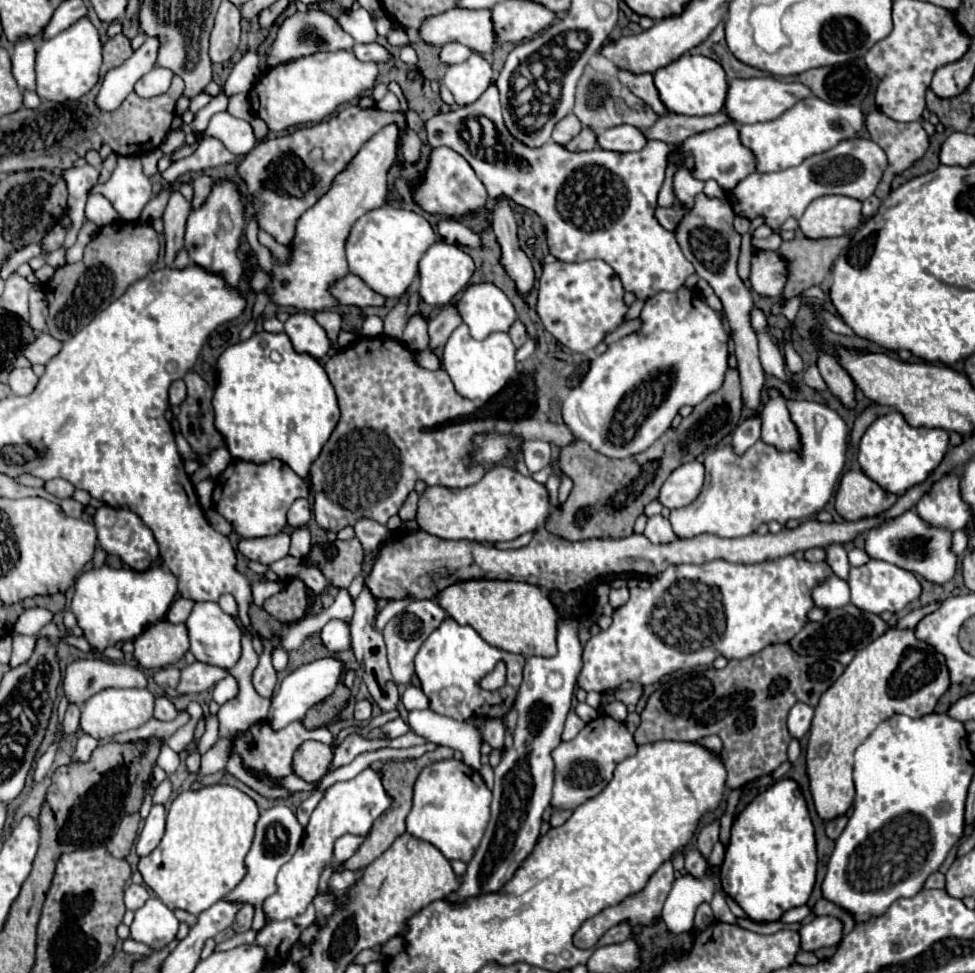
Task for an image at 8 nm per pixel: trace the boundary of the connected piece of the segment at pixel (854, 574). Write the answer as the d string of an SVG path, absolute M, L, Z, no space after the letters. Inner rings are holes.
M869 560L865 566L851 568L849 574L849 588L851 588L851 604L865 612L901 612L909 602L921 596L921 584L913 572L905 572L905 568L897 568L895 564L883 560Z

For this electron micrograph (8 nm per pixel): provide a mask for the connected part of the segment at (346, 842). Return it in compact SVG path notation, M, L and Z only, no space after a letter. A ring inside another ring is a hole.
M345 834L337 839L334 846L334 859L336 862L343 862L349 859L360 847L365 836Z

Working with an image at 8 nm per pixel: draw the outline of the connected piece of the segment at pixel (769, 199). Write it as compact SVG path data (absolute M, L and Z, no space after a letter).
M865 138L843 140L835 148L803 160L799 166L771 174L759 174L759 172L749 174L735 188L735 198L739 200L739 204L733 206L733 210L735 214L745 216L749 220L755 216L763 216L765 224L769 224L773 230L779 230L779 226L787 218L799 220L805 208L819 196L843 194L857 200L869 198L875 192L885 168L887 168L887 156L879 144Z

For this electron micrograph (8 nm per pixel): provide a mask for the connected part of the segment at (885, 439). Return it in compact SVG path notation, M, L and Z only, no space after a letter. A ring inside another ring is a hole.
M899 412L877 418L861 438L859 464L863 472L883 490L901 496L915 484L921 484L941 464L949 448L949 432L941 428L911 428Z

